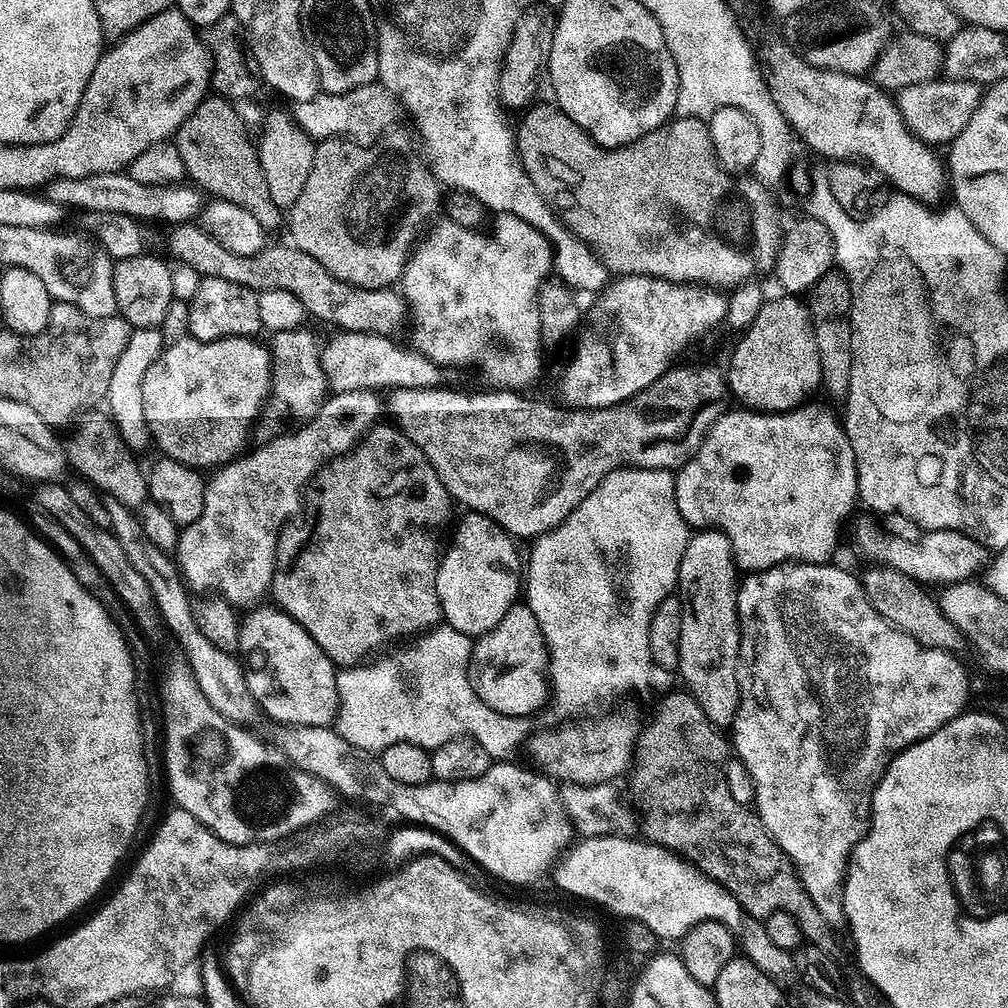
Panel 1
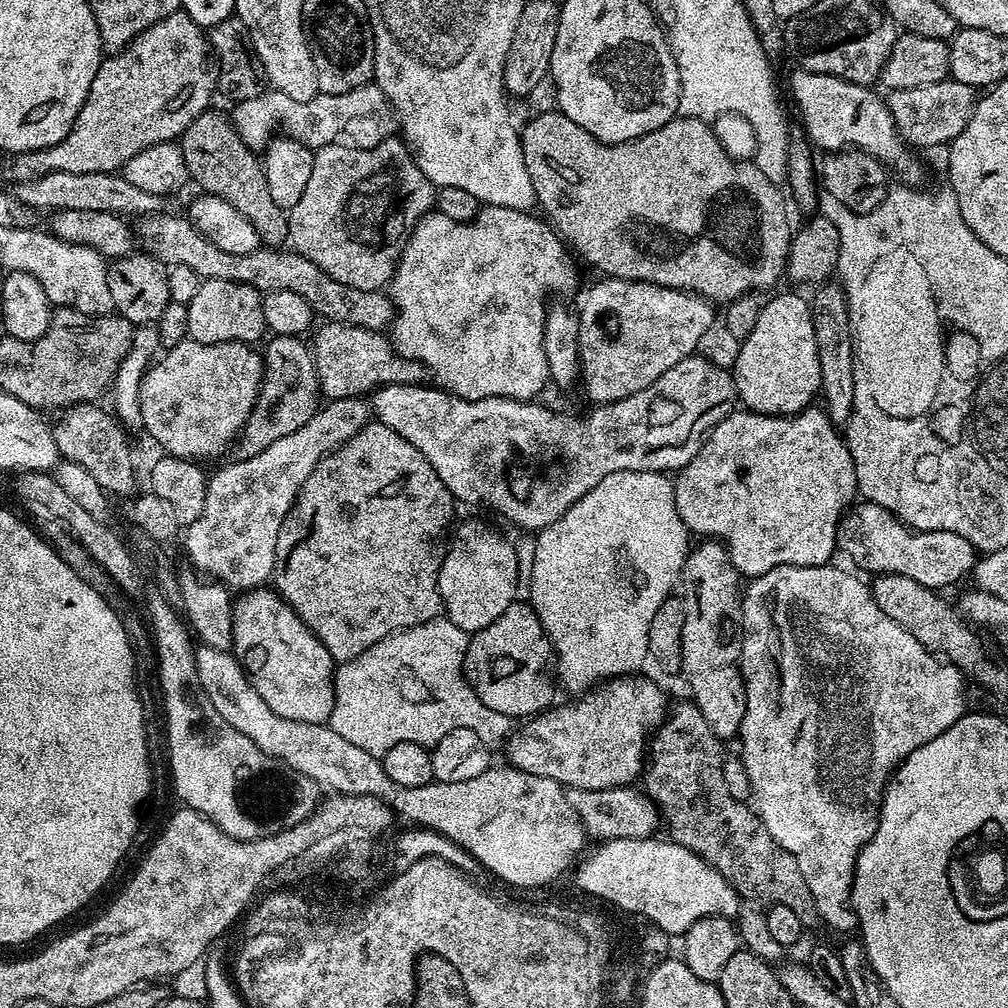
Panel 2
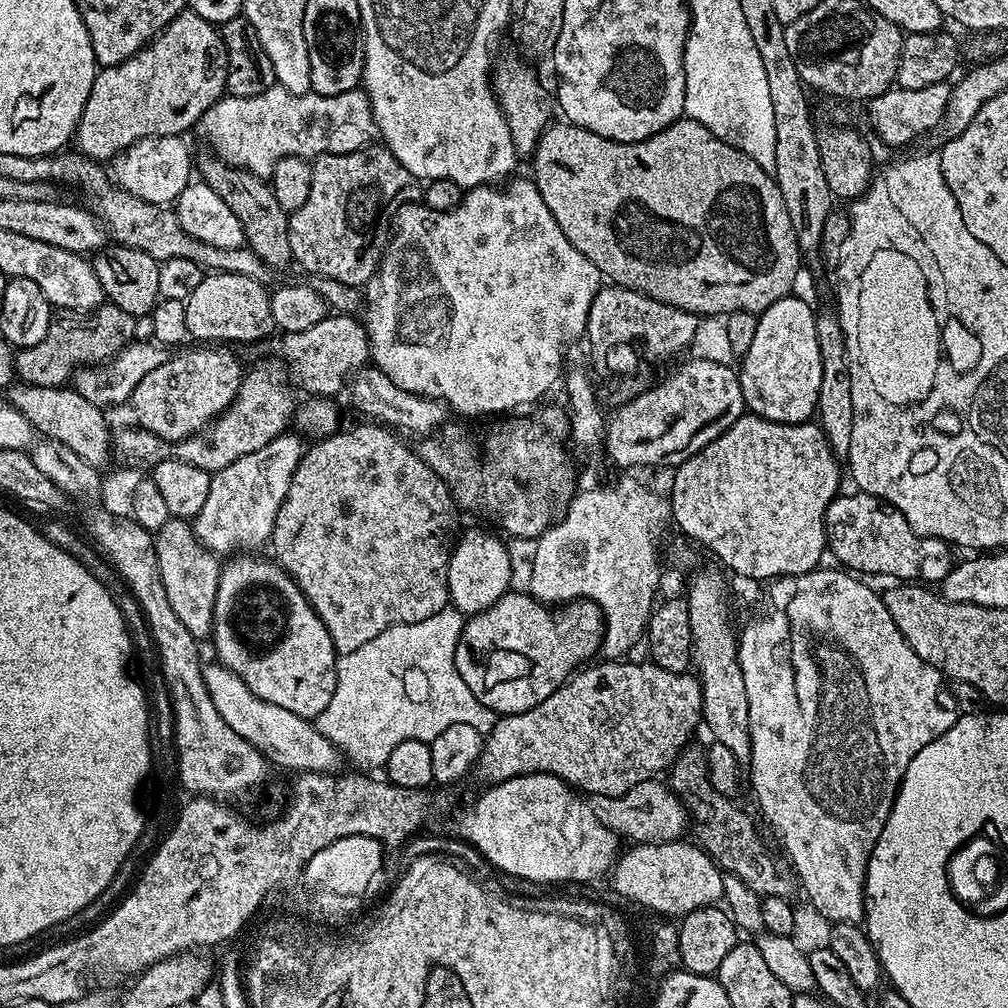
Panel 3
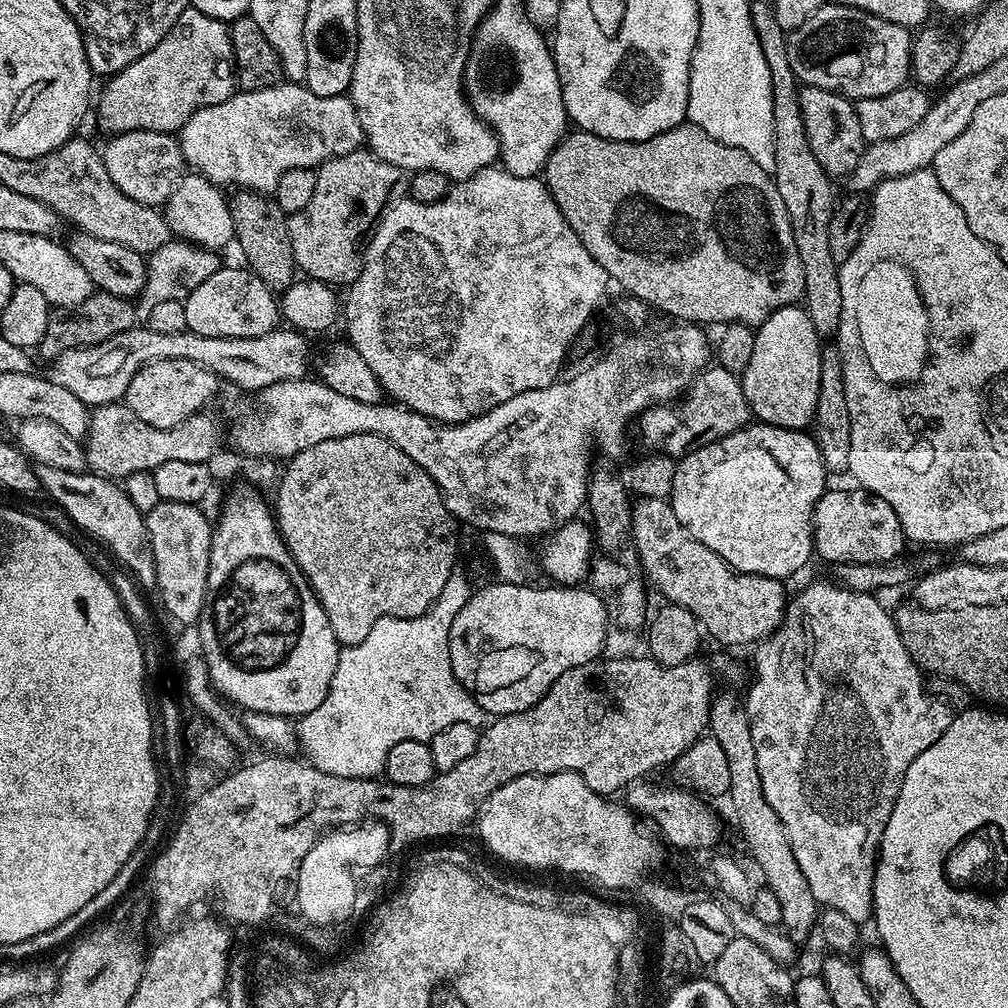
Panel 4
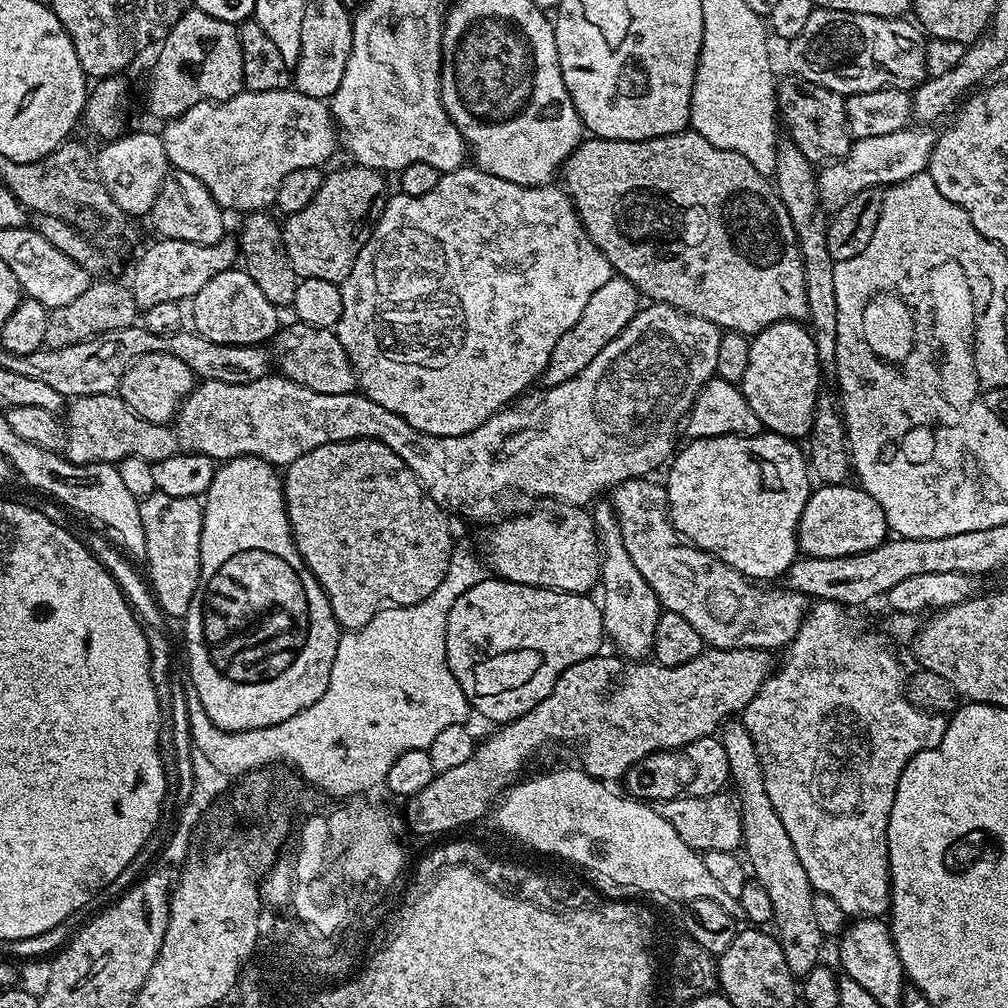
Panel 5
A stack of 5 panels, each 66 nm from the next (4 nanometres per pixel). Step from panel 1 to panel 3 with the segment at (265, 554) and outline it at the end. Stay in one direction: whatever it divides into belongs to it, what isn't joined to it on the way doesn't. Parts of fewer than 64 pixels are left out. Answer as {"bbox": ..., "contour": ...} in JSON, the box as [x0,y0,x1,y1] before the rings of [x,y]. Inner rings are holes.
{"bbox":[194,433,306,554],"contour":[[[284,433],[262,449],[254,450],[254,454],[246,454],[221,472],[212,473],[210,494],[206,494],[202,510],[194,517],[196,538],[209,552],[248,554],[271,541],[278,506],[282,506],[296,468],[304,458],[306,446],[301,441],[297,433]]]}

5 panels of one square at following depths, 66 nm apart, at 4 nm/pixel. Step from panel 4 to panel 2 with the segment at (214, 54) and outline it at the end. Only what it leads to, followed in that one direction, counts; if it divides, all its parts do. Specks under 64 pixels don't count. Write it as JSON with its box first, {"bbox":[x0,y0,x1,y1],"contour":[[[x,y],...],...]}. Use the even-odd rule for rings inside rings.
{"bbox":[8,11,218,181],"contour":[[[178,11],[170,14],[166,18],[162,18],[162,22],[154,22],[154,26],[150,26],[142,34],[135,36],[133,40],[119,54],[109,55],[107,58],[101,59],[98,66],[98,74],[94,74],[94,82],[90,82],[90,90],[86,94],[86,102],[82,106],[82,110],[78,110],[78,118],[74,118],[74,126],[70,130],[70,134],[66,134],[66,138],[62,138],[62,142],[58,142],[49,148],[43,148],[37,152],[17,152],[11,157],[12,160],[8,164],[9,181],[17,180],[35,180],[51,172],[69,172],[70,174],[86,174],[87,172],[110,172],[119,173],[136,154],[154,143],[166,143],[175,141],[186,130],[186,126],[190,126],[190,122],[194,122],[194,118],[198,118],[198,114],[209,111],[212,95],[217,95],[216,77],[218,75],[218,65],[216,57],[212,55],[212,46],[208,43],[205,29],[200,28],[191,20],[185,12]]]}

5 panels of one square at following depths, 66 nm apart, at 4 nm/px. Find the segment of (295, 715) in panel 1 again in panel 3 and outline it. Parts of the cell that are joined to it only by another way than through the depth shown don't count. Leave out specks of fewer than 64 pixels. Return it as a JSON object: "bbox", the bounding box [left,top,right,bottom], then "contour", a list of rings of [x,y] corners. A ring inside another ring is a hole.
{"bbox":[210,554,338,718],"contour":[[[236,554],[229,560],[232,561],[221,567],[220,577],[218,578],[218,594],[214,598],[214,622],[212,623],[210,644],[216,647],[215,659],[219,663],[225,664],[234,674],[238,674],[238,678],[242,678],[242,682],[258,698],[262,698],[266,702],[274,702],[274,706],[282,706],[282,710],[291,710],[292,713],[305,718],[314,718],[318,714],[322,714],[322,710],[326,710],[330,698],[334,698],[336,662],[338,659],[336,647],[326,630],[326,626],[318,618],[316,611],[312,609],[310,602],[302,594],[299,586],[292,581],[291,576],[276,563],[275,559],[263,560],[260,554]]]}

